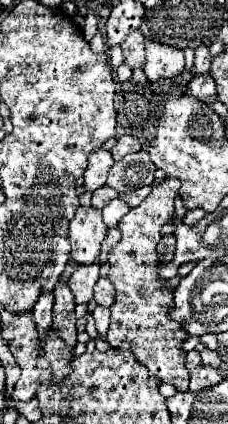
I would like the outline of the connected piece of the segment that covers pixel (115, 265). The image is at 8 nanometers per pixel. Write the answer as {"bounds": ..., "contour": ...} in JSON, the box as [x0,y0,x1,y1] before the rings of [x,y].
{"bounds":[106,179,190,391],"contour":[[[166,179],[164,183],[156,185],[138,207],[124,215],[118,225],[122,239],[108,253],[108,277],[116,287],[116,301],[110,307],[112,321],[106,341],[116,349],[132,351],[136,359],[140,359],[140,363],[146,365],[162,383],[174,385],[176,391],[188,391],[190,373],[184,365],[186,353],[180,349],[182,341],[188,339],[188,333],[184,333],[182,325],[176,325],[176,321],[170,319],[172,291],[164,289],[160,285],[160,277],[156,275],[156,245],[160,241],[160,227],[172,219],[178,189],[178,179]]]}

